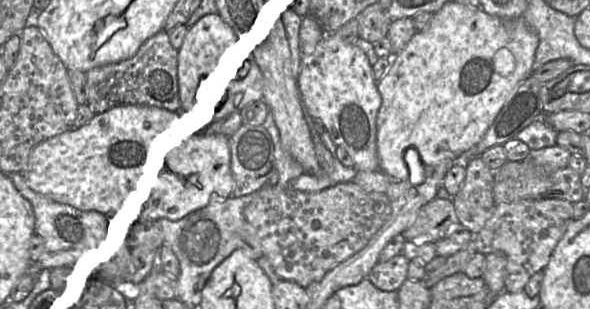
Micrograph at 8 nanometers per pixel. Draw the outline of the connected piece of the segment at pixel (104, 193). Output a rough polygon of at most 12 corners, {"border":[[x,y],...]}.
{"border":[[120,106],[37,145],[35,192],[111,222],[232,192],[229,139]]}

